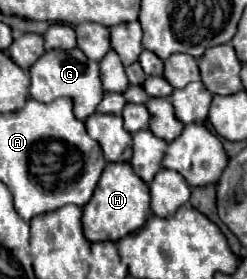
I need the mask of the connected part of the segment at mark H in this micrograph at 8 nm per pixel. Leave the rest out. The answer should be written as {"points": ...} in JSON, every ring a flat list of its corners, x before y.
{"points":[[110,162,102,172,94,196,84,206,84,216,82,216,84,236,90,242,102,242,102,240,116,242,126,234,138,230,148,216,150,216,150,192,146,182,132,170,128,162]]}

